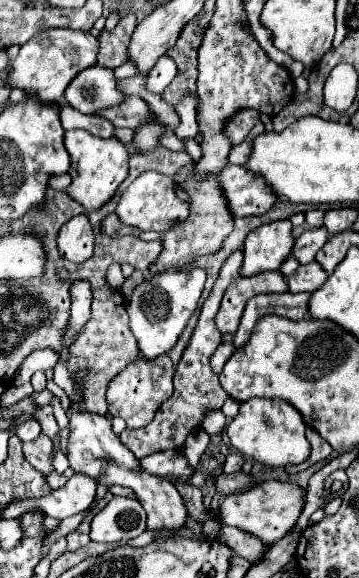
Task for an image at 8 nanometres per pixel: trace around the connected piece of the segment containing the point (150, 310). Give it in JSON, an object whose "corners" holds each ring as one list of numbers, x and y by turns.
{"corners":[[182,268,182,270,168,270,160,272,160,276,152,276,134,288,134,294,128,302,128,316,130,316,130,330,138,340,140,354,148,360,166,354,186,328,188,318,196,310,196,302,202,296,206,282,204,268]]}

